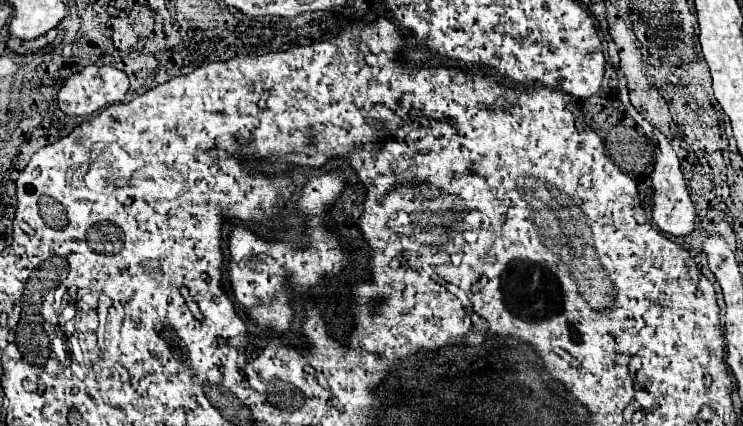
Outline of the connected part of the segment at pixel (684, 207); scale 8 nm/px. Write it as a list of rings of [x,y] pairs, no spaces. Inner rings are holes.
[[[661,136],[661,144],[657,144],[661,150],[655,150],[655,170],[651,174],[653,182],[653,222],[659,230],[669,232],[671,236],[689,236],[695,230],[697,224],[697,212],[689,198],[689,190],[683,178],[683,172],[679,172],[679,162],[675,150],[669,146],[669,140]]]

